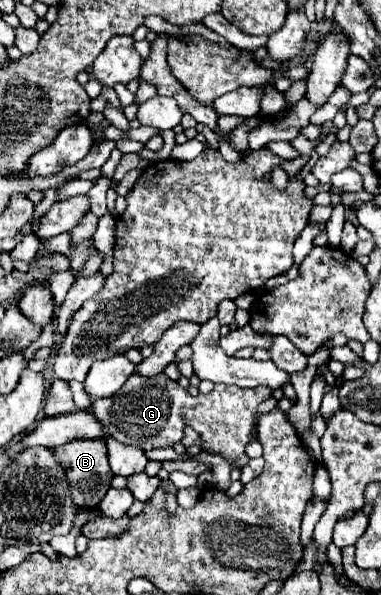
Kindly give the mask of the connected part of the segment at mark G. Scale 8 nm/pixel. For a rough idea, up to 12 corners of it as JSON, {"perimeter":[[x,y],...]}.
{"perimeter":[[132,375],[92,411],[124,445],[182,441],[244,467],[270,387],[192,397],[166,375]]}

